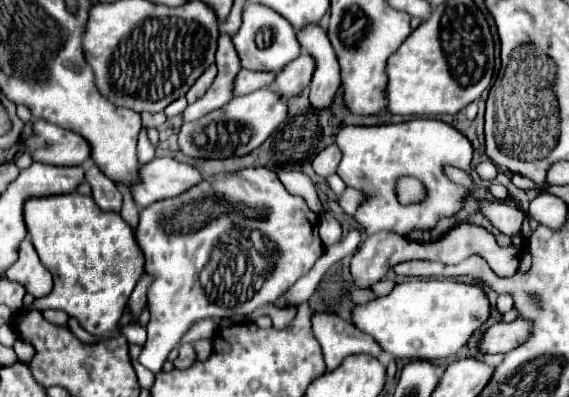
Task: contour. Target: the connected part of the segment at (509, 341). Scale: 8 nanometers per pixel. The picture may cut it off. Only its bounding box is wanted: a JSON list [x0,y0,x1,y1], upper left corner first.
[480,318,532,354]

